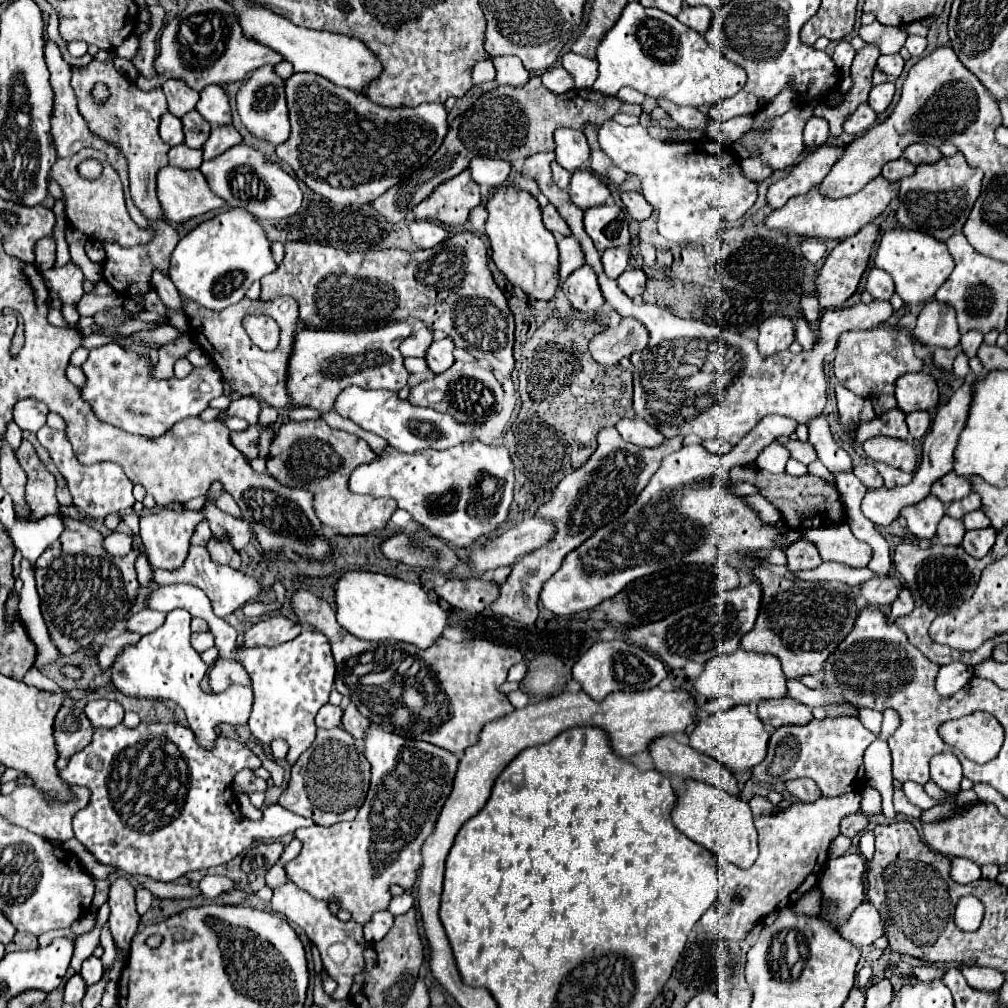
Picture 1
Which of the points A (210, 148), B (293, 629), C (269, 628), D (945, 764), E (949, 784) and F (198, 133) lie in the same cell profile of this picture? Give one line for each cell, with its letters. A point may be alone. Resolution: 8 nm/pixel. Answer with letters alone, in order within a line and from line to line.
A
B C
D E
F

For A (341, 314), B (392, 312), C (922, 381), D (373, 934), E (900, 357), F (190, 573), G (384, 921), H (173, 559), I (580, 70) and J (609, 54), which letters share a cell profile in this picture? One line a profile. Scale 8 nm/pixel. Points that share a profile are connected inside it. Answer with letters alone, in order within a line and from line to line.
A B
C
D G
E
F
H
I
J

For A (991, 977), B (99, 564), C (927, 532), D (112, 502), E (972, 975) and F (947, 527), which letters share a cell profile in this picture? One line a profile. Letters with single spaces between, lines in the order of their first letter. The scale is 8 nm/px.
A E
B
C
D
F

